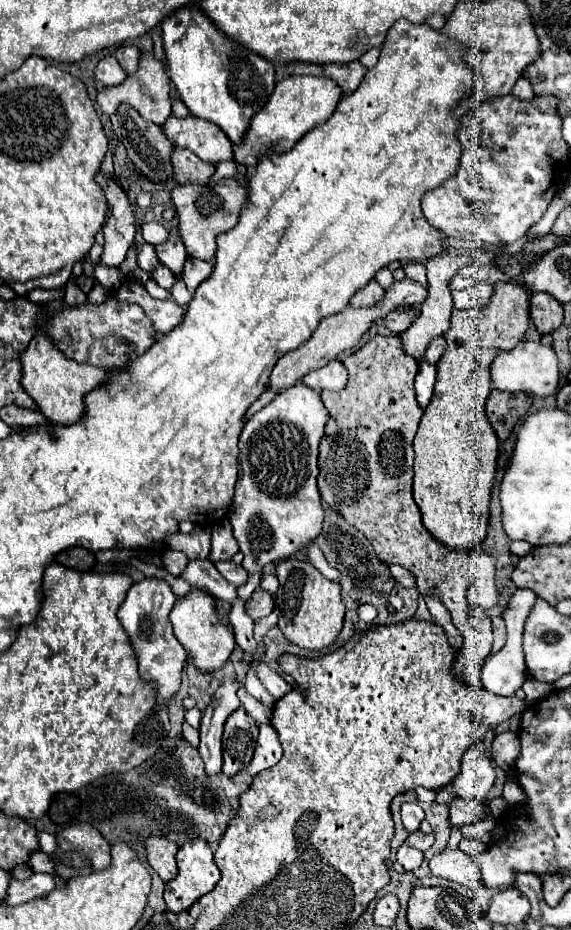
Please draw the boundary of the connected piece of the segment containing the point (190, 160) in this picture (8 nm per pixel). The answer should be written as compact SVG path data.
M176 148L172 154L174 164L174 178L180 184L208 184L210 176L214 174L214 166L208 162L202 162L196 154L184 148Z

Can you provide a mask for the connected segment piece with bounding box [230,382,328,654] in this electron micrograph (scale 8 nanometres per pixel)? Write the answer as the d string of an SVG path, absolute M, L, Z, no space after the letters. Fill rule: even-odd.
M304 382L280 392L268 406L254 414L240 434L238 482L234 494L234 514L230 524L234 538L244 554L242 566L250 578L238 588L238 602L232 606L232 624L236 628L236 642L242 650L256 652L252 638L254 620L248 618L244 602L258 588L258 574L268 562L280 562L306 548L322 530L322 504L316 486L318 476L318 444L324 436L328 410L320 394Z

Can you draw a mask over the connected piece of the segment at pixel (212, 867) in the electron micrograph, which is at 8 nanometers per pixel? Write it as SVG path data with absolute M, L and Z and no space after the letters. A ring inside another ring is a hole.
M192 838L180 846L176 862L178 876L166 882L164 900L168 910L182 912L188 910L200 896L214 890L220 880L220 872L204 838Z

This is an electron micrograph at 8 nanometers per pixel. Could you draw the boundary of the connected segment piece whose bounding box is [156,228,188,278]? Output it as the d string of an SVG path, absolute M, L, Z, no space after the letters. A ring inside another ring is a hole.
M178 228L170 230L170 236L168 236L166 244L156 246L156 254L160 258L160 264L170 268L176 278L182 276L182 270L184 270L184 264L188 260L188 254L184 250L184 244L182 244L182 238L178 234Z

